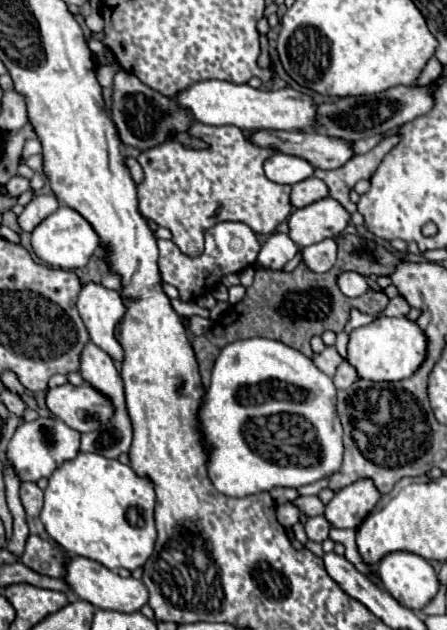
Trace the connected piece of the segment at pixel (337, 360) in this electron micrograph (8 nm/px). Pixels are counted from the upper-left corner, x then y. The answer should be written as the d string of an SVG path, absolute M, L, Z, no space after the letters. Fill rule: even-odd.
M327 346L319 356L315 356L315 364L319 370L323 370L327 376L333 376L337 372L337 366L343 362L345 358L339 356L337 348L335 346Z

